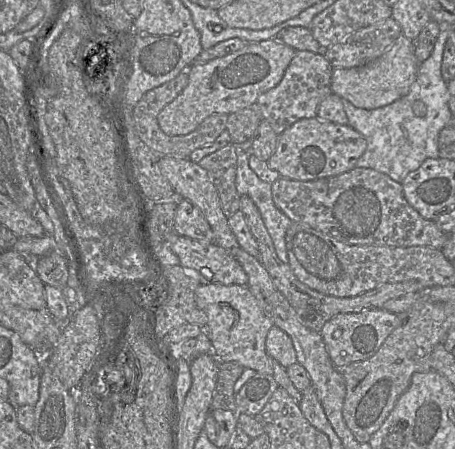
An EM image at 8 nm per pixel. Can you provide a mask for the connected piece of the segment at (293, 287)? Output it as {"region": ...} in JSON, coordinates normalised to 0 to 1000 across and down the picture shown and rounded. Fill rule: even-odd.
{"region":[[[527,437],[527,468],[536,477],[545,506],[567,543],[571,559],[571,584],[591,608],[607,641],[626,659],[626,664],[648,690],[657,715],[686,737],[703,742],[710,724],[743,699],[787,697],[809,688],[842,686],[842,679],[853,668],[877,664],[897,653],[930,653],[936,648],[919,628],[890,626],[873,630],[848,630],[780,661],[734,661],[727,657],[708,655],[664,630],[651,617],[637,590],[633,586],[620,584],[611,575],[600,537],[587,514],[574,477],[547,437]]]}

